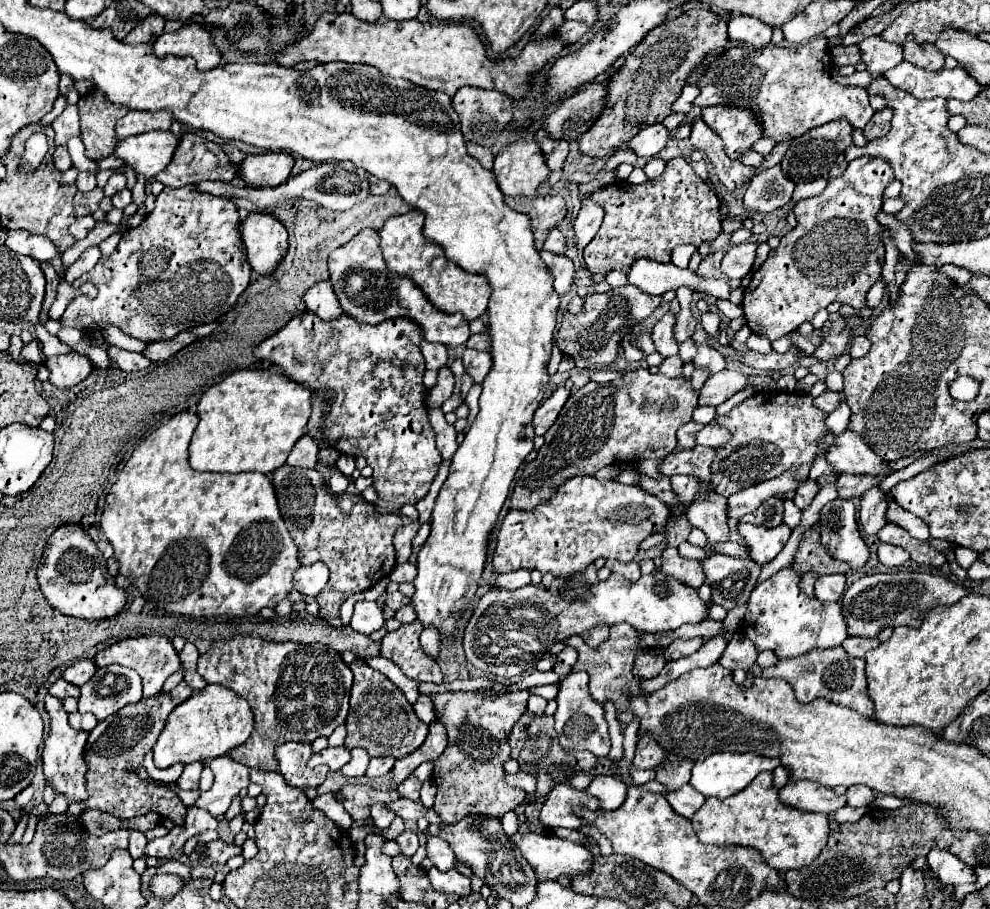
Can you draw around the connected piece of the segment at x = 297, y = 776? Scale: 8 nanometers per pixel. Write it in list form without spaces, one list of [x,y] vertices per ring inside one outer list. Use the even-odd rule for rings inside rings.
[[[284,743],[284,745],[278,745],[274,755],[276,755],[276,761],[278,761],[276,771],[286,779],[286,783],[290,787],[298,787],[298,789],[312,787],[312,789],[316,789],[318,785],[324,783],[328,769],[324,769],[324,767],[308,769],[306,767],[308,759],[312,757],[310,745]]]

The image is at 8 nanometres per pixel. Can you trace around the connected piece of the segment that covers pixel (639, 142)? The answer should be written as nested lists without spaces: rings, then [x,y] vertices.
[[[662,123],[650,125],[650,127],[642,129],[636,137],[632,137],[632,141],[626,143],[626,149],[634,151],[636,157],[650,159],[668,143],[668,139],[670,139],[670,131]]]

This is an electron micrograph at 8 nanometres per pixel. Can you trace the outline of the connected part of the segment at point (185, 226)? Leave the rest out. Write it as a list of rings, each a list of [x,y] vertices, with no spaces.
[[[186,185],[180,189],[164,187],[164,191],[156,197],[156,209],[146,215],[142,225],[126,231],[120,245],[110,257],[100,257],[92,271],[84,273],[72,283],[76,289],[82,283],[92,283],[98,289],[98,295],[96,299],[88,299],[84,295],[76,297],[66,307],[60,323],[64,327],[76,327],[82,331],[98,331],[104,325],[114,325],[126,335],[140,339],[142,343],[152,343],[174,339],[178,333],[190,327],[216,321],[236,305],[238,297],[250,283],[252,269],[248,267],[246,249],[238,227],[240,217],[232,201],[204,197],[202,193],[196,193],[194,185]]]

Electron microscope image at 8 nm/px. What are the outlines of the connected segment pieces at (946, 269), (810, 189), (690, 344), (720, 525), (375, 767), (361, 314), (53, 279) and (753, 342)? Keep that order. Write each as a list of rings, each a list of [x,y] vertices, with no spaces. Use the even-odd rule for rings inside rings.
[[[942,265],[940,267],[940,273],[948,273],[948,277],[954,281],[954,283],[958,283],[958,285],[966,285],[966,281],[972,277],[972,273],[970,271],[966,271],[966,269],[962,269],[962,267],[954,267],[954,265]]]
[[[815,179],[814,181],[799,183],[796,185],[791,202],[796,204],[799,200],[819,195],[827,186],[827,180]]]
[[[687,339],[686,341],[679,344],[678,355],[684,363],[693,362],[693,359],[696,354],[697,348],[692,339]]]
[[[700,481],[686,517],[692,527],[706,533],[708,541],[728,541],[726,499],[710,489],[710,481]]]
[[[376,757],[376,759],[370,759],[370,765],[368,765],[368,771],[366,771],[366,777],[370,779],[376,779],[376,777],[384,777],[392,771],[396,759],[394,757]]]
[[[364,229],[356,237],[352,237],[346,245],[338,247],[328,257],[328,267],[330,267],[330,283],[348,317],[354,317],[356,321],[370,325],[382,323],[386,319],[408,317],[422,327],[426,341],[436,341],[452,347],[460,347],[468,341],[470,329],[462,313],[454,315],[438,313],[438,309],[428,305],[428,299],[420,293],[420,289],[416,289],[412,279],[388,273],[388,267],[384,265],[380,253],[380,237],[374,229]]]
[[[42,263],[42,269],[44,269],[44,275],[46,275],[46,295],[44,295],[44,305],[42,305],[42,311],[40,311],[40,323],[46,323],[50,305],[54,301],[54,297],[56,297],[58,273],[56,273],[56,269],[50,263]]]
[[[755,333],[751,334],[746,345],[750,350],[754,350],[762,354],[772,351],[771,342],[763,335],[760,337],[759,335],[755,335]]]

